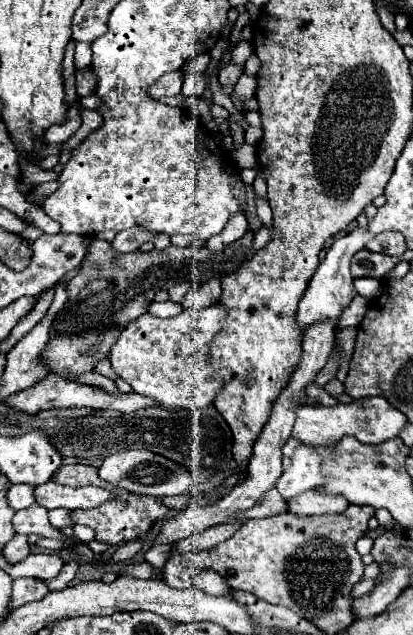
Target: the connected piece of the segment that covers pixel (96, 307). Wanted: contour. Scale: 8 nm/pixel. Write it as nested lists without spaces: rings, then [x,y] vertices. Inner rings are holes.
[[[246,232],[240,240],[226,246],[218,254],[210,252],[204,246],[192,246],[192,248],[184,248],[184,250],[176,248],[176,246],[168,246],[162,252],[152,250],[146,254],[142,254],[142,252],[118,254],[118,252],[112,252],[110,242],[94,238],[86,266],[66,286],[68,300],[54,318],[54,326],[52,326],[54,334],[80,336],[80,334],[86,334],[88,330],[98,330],[98,328],[124,328],[126,324],[130,324],[132,320],[136,320],[138,316],[148,312],[148,306],[152,304],[154,294],[160,288],[174,286],[184,280],[190,280],[192,284],[204,284],[206,280],[210,280],[214,276],[224,276],[224,274],[234,272],[240,266],[240,262],[246,262],[252,256],[252,252],[250,252],[252,238],[254,238],[254,234]],[[94,280],[108,280],[110,284],[108,284],[108,288],[92,292],[84,300],[80,300],[80,292]]]

